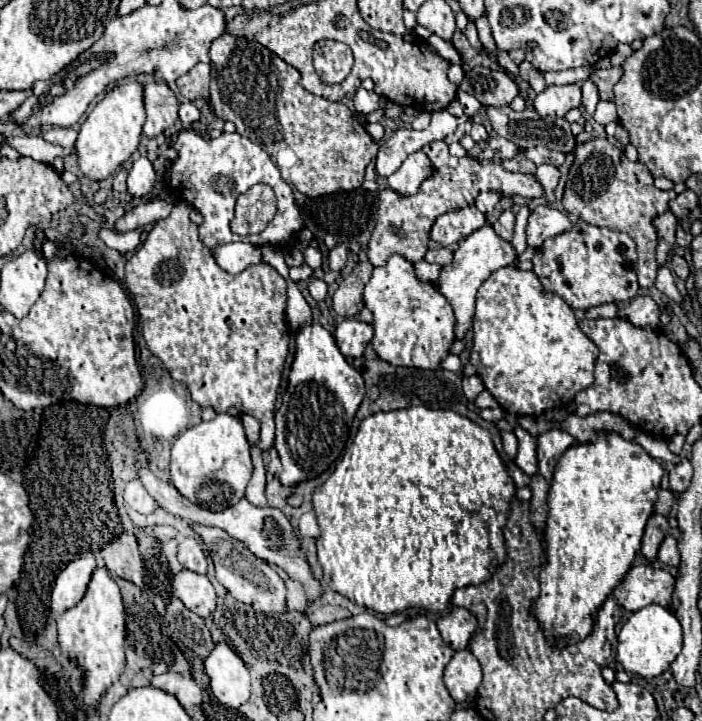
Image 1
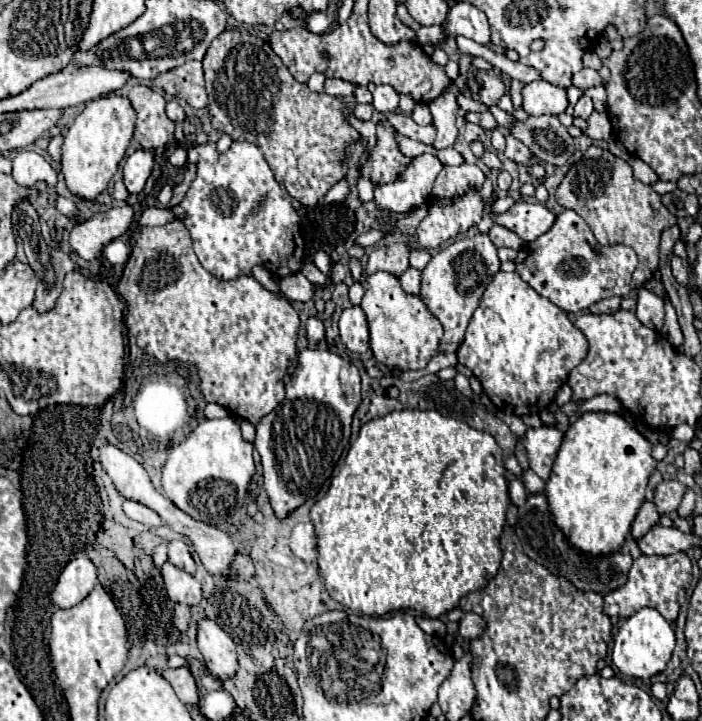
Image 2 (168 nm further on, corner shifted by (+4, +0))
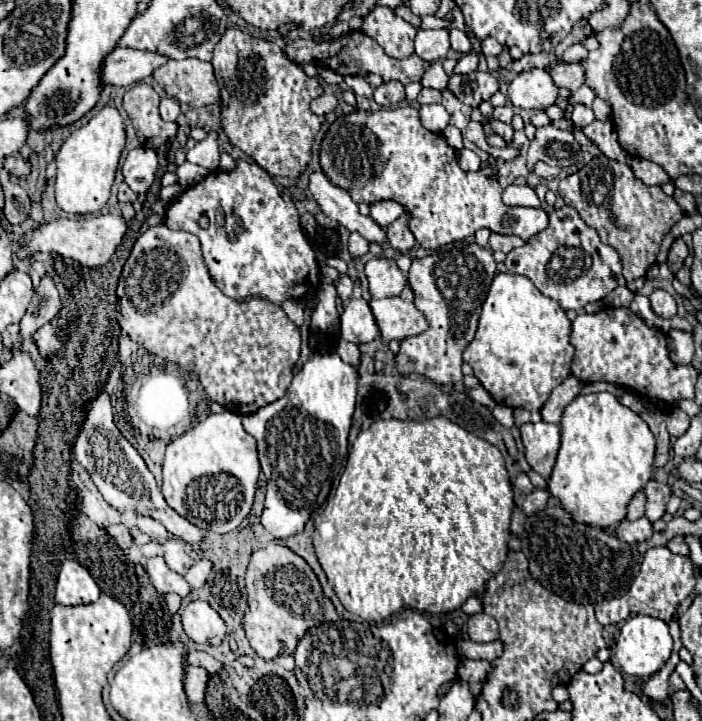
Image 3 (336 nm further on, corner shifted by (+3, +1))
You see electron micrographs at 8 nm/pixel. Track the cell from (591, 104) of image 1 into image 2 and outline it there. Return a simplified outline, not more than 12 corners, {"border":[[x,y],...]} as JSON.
{"border":[[582,96],[574,106],[574,116],[592,114],[590,96]]}

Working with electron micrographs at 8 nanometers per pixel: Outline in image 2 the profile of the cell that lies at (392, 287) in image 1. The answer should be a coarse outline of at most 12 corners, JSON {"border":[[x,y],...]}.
{"border":[[398,276],[362,280],[370,350],[384,366],[426,368],[442,324]]}

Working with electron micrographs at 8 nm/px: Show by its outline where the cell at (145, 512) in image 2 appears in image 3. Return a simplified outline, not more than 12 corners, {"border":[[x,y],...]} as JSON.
{"border":[[137,517],[137,527],[153,541],[169,535],[159,521],[151,517]]}

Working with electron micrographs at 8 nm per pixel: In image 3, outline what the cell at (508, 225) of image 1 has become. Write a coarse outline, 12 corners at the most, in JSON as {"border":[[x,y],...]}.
{"border":[[491,233],[489,247],[509,253],[523,245],[515,235]]}

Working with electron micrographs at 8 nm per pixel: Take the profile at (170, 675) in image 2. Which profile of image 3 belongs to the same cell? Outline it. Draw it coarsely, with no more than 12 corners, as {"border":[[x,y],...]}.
{"border":[[187,665],[185,691],[191,703],[203,703],[209,673]]}

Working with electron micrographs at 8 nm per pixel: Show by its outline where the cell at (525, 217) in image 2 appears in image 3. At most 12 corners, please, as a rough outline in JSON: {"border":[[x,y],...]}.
{"border":[[411,105],[355,109],[319,147],[355,203],[391,199],[423,249],[483,227],[529,241],[505,205]]}

